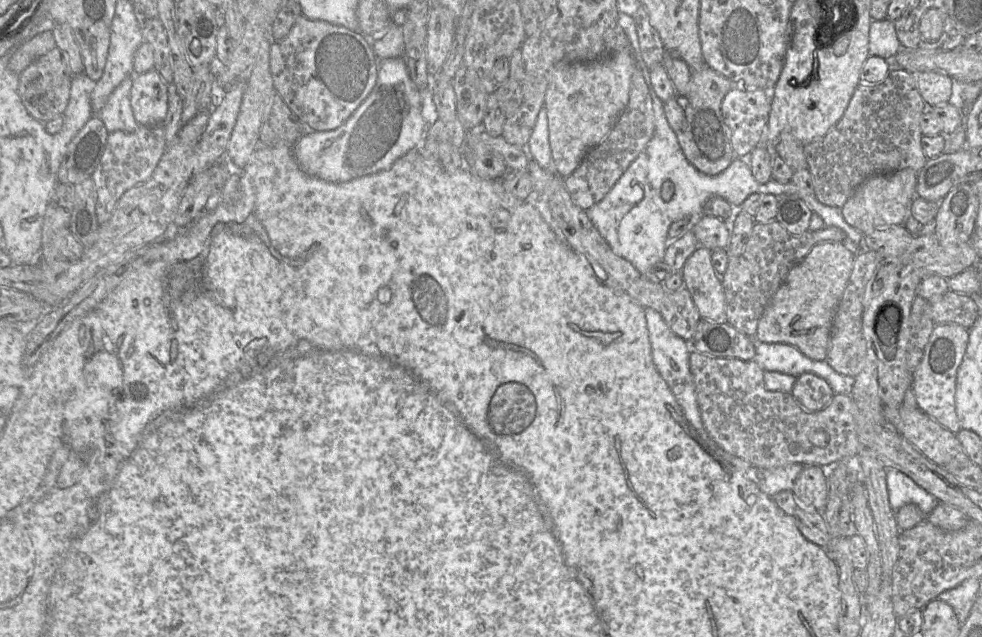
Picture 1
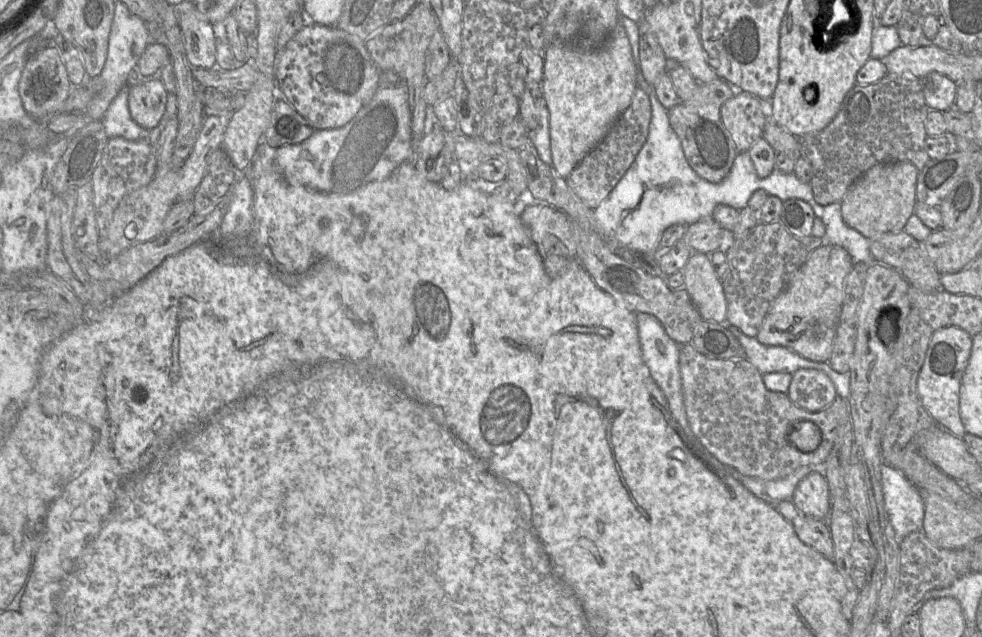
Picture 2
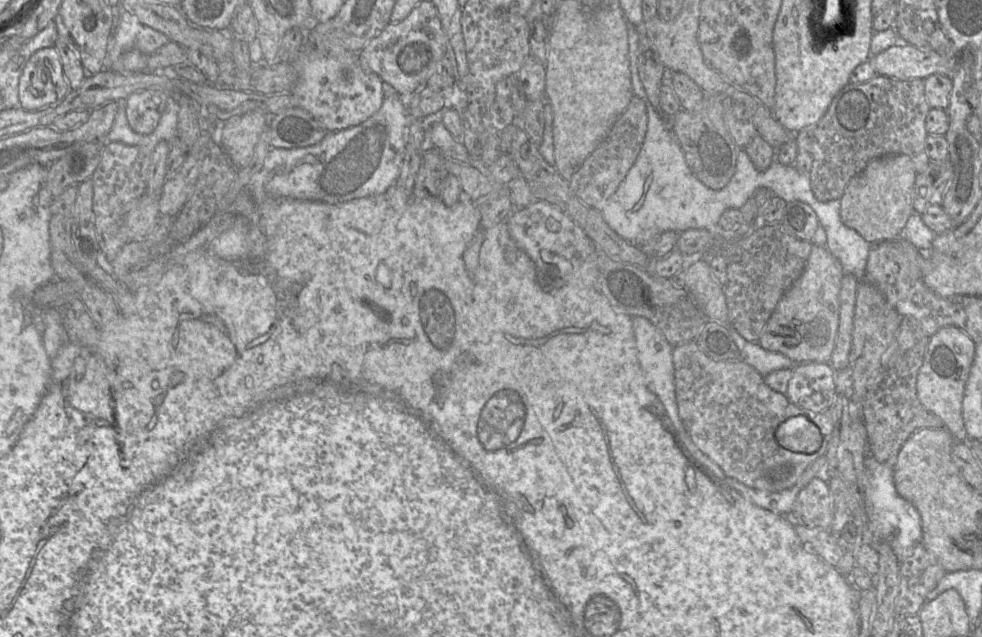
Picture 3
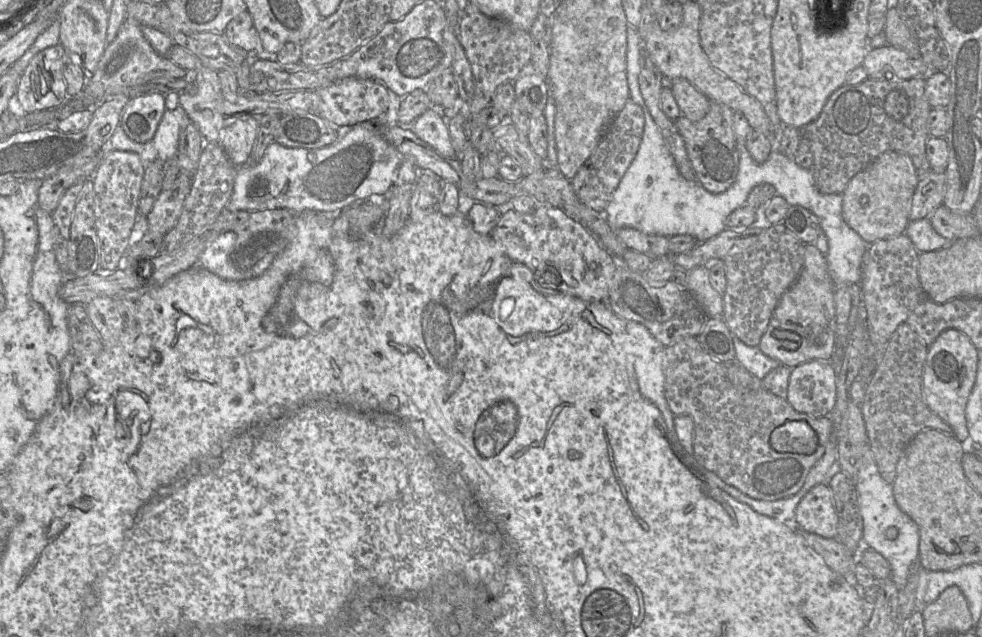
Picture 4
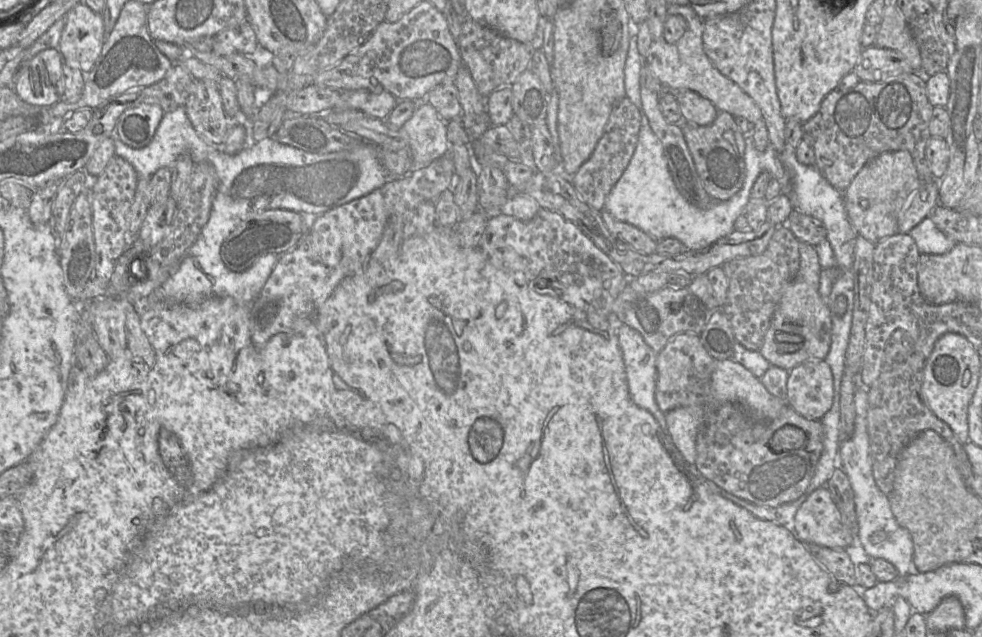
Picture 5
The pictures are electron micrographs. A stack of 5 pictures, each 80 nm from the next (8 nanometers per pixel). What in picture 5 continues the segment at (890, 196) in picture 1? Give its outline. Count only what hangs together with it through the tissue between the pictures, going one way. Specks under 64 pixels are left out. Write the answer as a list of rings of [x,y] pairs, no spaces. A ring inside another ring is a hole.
[[[906,150],[885,152],[869,161],[857,173],[848,188],[841,192],[847,217],[857,234],[876,245],[898,233],[898,218],[920,183],[913,158]]]

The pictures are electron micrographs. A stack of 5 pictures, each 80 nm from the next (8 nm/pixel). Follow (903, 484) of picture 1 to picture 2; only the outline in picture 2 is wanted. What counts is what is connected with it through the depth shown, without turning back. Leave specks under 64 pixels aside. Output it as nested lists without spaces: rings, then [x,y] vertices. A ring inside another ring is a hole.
[[[884,462],[881,479],[885,510],[900,544],[910,533],[923,530],[924,501],[903,473]]]

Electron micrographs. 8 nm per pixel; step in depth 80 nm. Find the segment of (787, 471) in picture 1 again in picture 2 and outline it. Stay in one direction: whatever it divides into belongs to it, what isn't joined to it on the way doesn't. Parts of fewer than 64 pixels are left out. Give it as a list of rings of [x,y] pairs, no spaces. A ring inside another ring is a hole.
[[[825,463],[815,466],[803,466],[785,478],[768,481],[743,475],[732,467],[725,467],[725,471],[740,482],[749,492],[770,505],[776,505],[784,500],[792,500],[798,483],[804,477],[813,471],[821,472],[825,477],[824,470]]]

